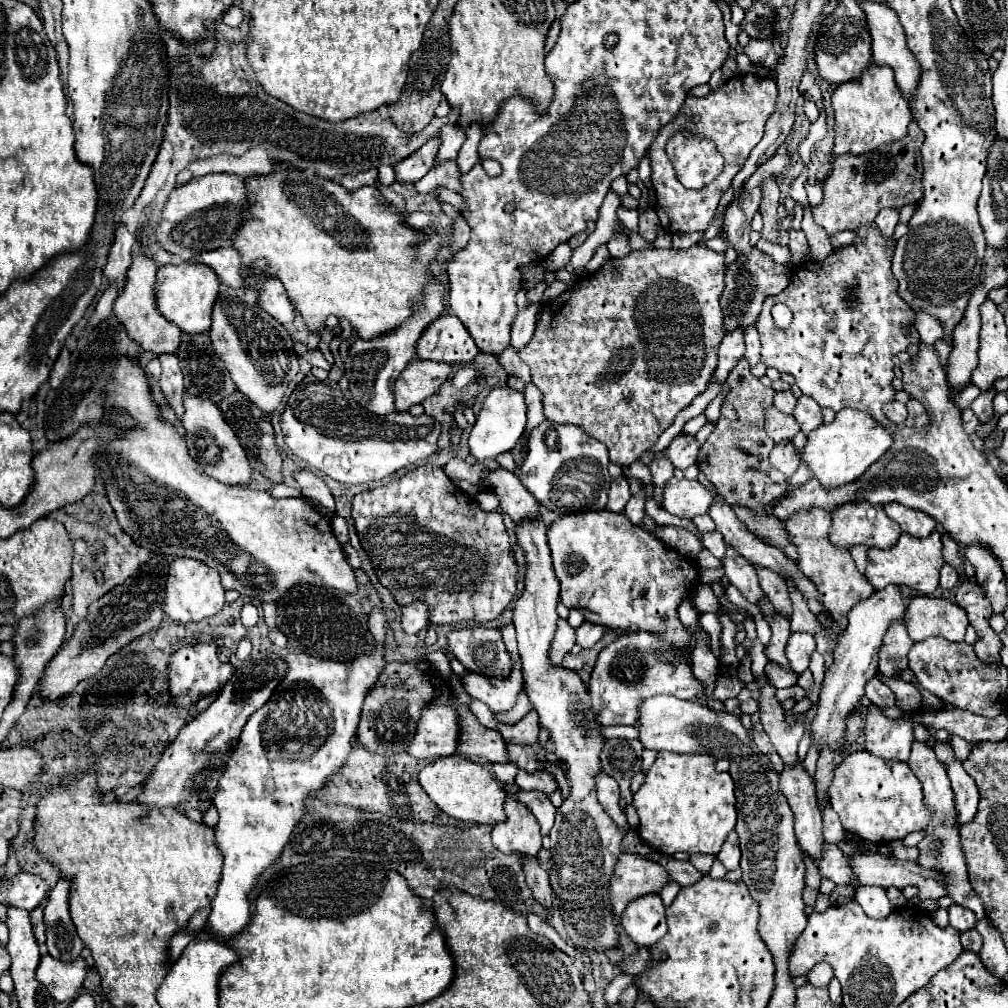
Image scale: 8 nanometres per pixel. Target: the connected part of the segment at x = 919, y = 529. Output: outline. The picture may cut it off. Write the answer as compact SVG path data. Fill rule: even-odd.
M888 503L884 505L884 511L902 527L904 533L910 533L912 537L928 537L936 529L936 521L918 509L910 509L900 503Z

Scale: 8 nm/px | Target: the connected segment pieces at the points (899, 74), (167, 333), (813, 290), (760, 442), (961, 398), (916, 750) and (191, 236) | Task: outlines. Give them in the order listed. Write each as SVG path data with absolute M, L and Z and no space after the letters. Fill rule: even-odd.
M864 1L860 5L862 5L862 9L864 9L866 17L868 17L868 27L872 31L872 59L874 59L874 63L890 67L894 71L894 75L896 75L896 85L900 87L902 95L908 101L912 101L914 93L918 89L918 83L920 83L920 63L906 45L906 35L904 35L904 29L902 29L900 21L898 21L898 15L890 7L886 7L882 3Z
M142 229L142 237L140 237L140 249L136 255L132 255L132 265L126 273L126 279L124 279L124 289L122 293L116 297L114 301L114 315L122 321L122 325L126 327L128 335L138 341L142 345L142 349L146 351L152 351L154 355L160 355L160 353L174 353L178 349L178 341L180 341L180 329L170 323L166 317L162 317L162 313L158 311L158 305L156 305L156 289L154 289L154 283L156 283L156 271L158 271L158 265L156 261L148 255L148 237L146 237L146 229Z
M874 223L862 225L858 233L858 247L848 245L842 249L836 249L832 255L828 255L820 263L808 261L806 265L800 265L796 273L792 275L790 285L764 301L762 313L756 321L760 343L762 343L762 363L766 367L776 367L782 373L790 373L796 379L796 385L802 389L804 395L812 397L820 407L830 407L834 411L840 411L844 407L864 409L870 413L876 421L886 425L890 431L894 431L894 423L882 413L884 403L894 401L894 363L892 357L904 351L910 343L918 343L918 333L914 329L914 313L908 309L908 305L898 297L898 281L894 279L890 271L890 259L894 251L894 239L880 237L878 227ZM774 303L786 303L794 315L790 327L786 331L776 329L770 307ZM902 325L910 325L912 331L906 335L902 331Z
M744 357L730 371L726 383L730 391L724 397L720 419L706 443L700 447L696 465L716 487L726 505L738 505L750 509L752 513L764 513L766 505L780 497L788 487L786 475L774 469L768 461L774 441L770 441L764 431L764 417L766 411L772 407L774 389L764 387L760 379L750 373L750 365Z
M970 383L966 389L962 389L960 393L954 393L952 389L950 389L950 395L952 395L952 401L958 405L958 409L968 409L970 405L972 405L972 401L980 395L982 391L974 385L974 383Z
M914 739L914 743L912 743L912 755L908 759L908 765L914 771L914 775L920 779L922 789L924 789L924 797L926 797L926 805L930 805L930 811L934 813L934 821L930 821L930 827L924 829L926 837L918 843L918 849L920 849L918 863L926 869L932 867L932 869L942 871L946 875L948 897L952 897L954 903L972 909L976 913L976 917L982 919L984 905L970 889L970 883L966 877L966 861L964 861L962 849L958 845L958 827L954 825L954 793L950 789L950 779L946 777L946 769L942 769L942 763L936 759L932 747L928 747L926 743L922 743L918 739Z
M208 173L194 177L170 193L170 199L162 211L162 223L156 229L156 239L172 255L182 261L190 261L200 253L232 245L232 235L242 227L248 209L248 189L242 175Z

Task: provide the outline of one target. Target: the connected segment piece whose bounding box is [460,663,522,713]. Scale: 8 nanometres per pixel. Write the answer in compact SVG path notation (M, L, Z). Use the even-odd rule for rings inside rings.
M520 665L512 669L510 677L488 677L488 675L478 675L466 671L462 677L462 683L466 691L470 693L472 699L478 699L486 703L494 713L506 713L510 711L518 695L522 693L522 675L520 675Z

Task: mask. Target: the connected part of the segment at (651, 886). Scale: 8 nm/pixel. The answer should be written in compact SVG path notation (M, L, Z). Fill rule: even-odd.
M622 853L616 865L612 889L614 913L622 913L626 905L642 895L660 893L670 883L670 873L654 861L636 853Z

